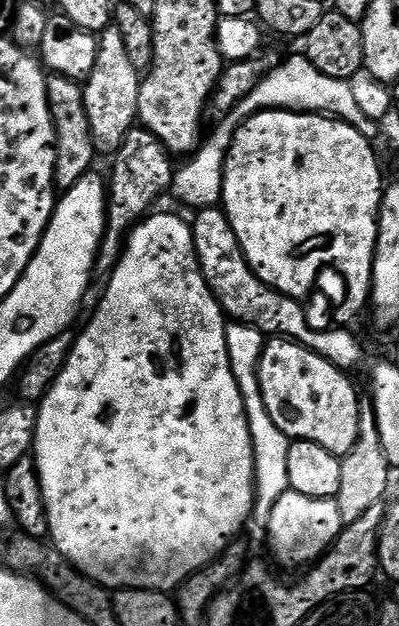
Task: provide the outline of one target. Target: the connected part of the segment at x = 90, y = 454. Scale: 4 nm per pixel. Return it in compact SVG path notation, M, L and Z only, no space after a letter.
M149 213L145 215L128 232L127 238L124 240L124 248L121 252L116 267L108 276L109 284L105 287L105 296L101 299L101 304L97 307L97 312L89 319L89 324L81 331L81 336L78 334L73 341L73 348L67 357L67 361L63 365L63 369L59 373L59 377L51 385L51 389L39 401L37 407L37 428L33 430L33 449L32 456L37 460L37 472L39 473L39 481L43 485L43 501L47 509L47 517L49 518L49 533L48 538L51 540L52 546L57 548L59 553L63 553L63 557L67 557L67 561L71 561L78 567L83 574L91 577L96 583L110 589L124 589L126 587L134 587L135 589L147 589L148 591L163 591L166 593L172 592L174 589L180 588L181 584L186 579L190 579L196 571L202 571L204 567L208 567L214 559L218 558L224 552L225 548L230 543L238 538L237 535L246 530L249 522L249 517L253 513L253 504L257 501L257 466L255 465L255 453L253 452L253 438L251 437L251 429L247 425L247 413L243 405L243 393L239 393L239 385L235 381L235 373L231 373L231 361L229 360L229 350L227 349L227 316L222 311L220 305L217 304L217 298L211 293L211 289L207 285L207 281L201 272L201 266L197 260L197 250L193 244L193 228L188 222L185 223L177 215L155 215Z

